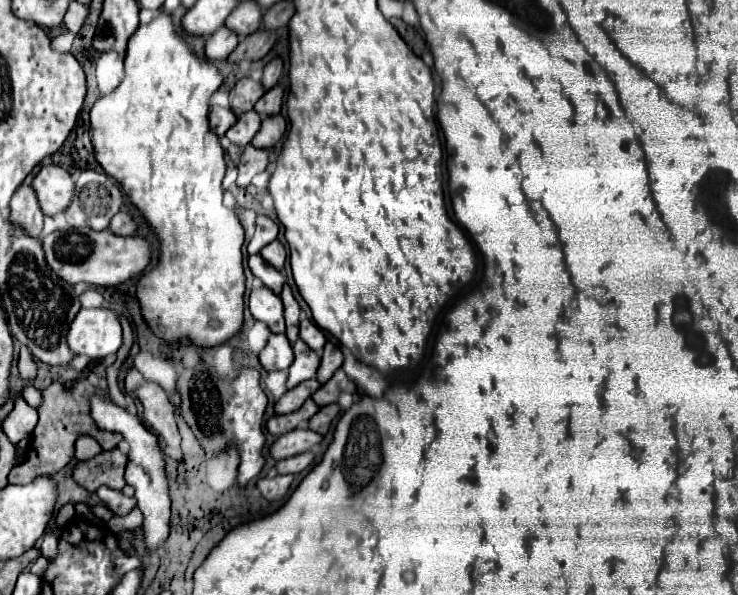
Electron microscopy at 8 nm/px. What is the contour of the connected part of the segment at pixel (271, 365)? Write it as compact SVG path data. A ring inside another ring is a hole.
M270 335L266 347L258 353L260 365L266 371L284 371L290 367L294 353L286 335Z

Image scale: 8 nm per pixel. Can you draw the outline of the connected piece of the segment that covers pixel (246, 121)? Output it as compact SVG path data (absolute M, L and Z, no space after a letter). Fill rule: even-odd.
M248 111L238 117L238 121L228 129L226 137L230 139L230 143L244 147L254 139L254 135L260 129L260 123L262 123L262 117L256 111Z

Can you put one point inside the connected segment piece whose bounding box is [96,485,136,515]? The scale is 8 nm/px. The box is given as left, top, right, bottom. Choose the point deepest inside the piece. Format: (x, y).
(116, 501)

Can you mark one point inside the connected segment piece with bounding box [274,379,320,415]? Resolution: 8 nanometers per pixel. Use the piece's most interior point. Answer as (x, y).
(291, 400)

